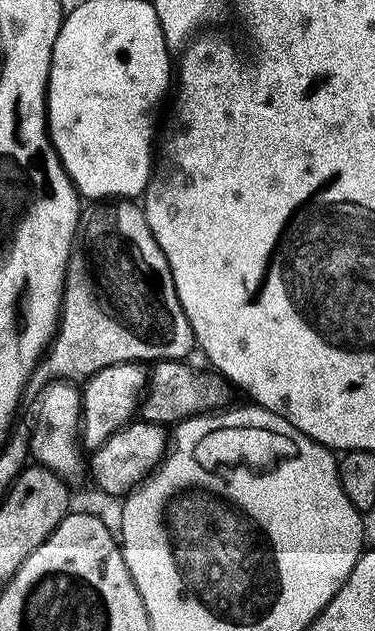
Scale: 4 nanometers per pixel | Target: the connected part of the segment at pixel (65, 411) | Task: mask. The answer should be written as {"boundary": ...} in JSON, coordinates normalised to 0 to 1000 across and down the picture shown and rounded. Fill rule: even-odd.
{"boundary":[[[144,602],[117,616],[107,639],[115,639],[112,648],[80,699],[80,715],[93,726],[88,729],[173,764],[195,765],[229,746],[208,700],[219,670],[216,618],[195,605]]]}

